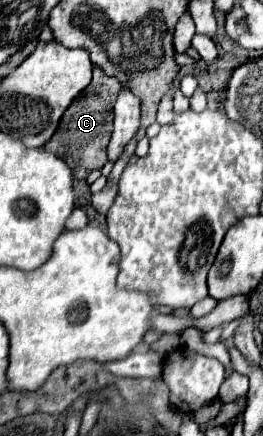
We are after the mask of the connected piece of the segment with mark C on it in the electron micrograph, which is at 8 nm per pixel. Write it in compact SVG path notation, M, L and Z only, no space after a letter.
M95 66L91 84L71 102L59 122L57 132L43 146L47 152L53 152L61 160L65 160L77 180L85 180L89 172L101 170L107 162L107 144L113 132L113 104L119 90L121 82L113 76L107 76L99 66Z

